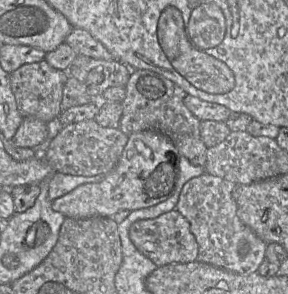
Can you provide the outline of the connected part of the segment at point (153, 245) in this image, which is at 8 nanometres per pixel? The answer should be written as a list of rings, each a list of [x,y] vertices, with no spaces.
[[[176,209],[156,218],[134,222],[130,227],[129,236],[138,251],[155,263],[157,267],[197,260],[199,248],[196,238],[190,230],[187,219]]]

